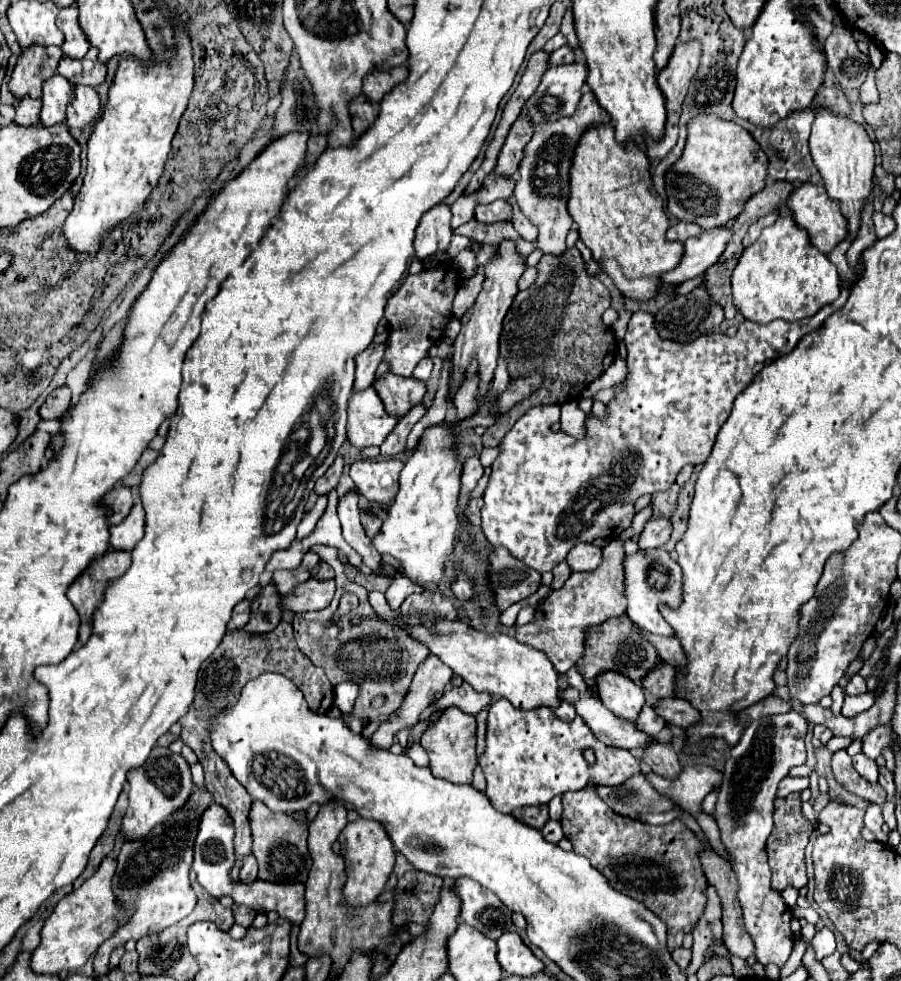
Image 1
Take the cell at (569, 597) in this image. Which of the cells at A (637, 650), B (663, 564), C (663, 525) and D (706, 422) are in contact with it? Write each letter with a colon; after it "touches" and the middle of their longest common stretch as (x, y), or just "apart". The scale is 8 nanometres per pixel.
A: touches (593, 626)
B: touches (624, 584)
C: touches (645, 525)
D: touches (624, 529)

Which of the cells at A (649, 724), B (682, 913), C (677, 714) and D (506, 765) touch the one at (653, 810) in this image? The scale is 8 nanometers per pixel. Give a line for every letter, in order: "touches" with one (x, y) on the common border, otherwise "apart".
A: apart
B: touches (628, 815)
C: apart
D: touches (620, 783)

